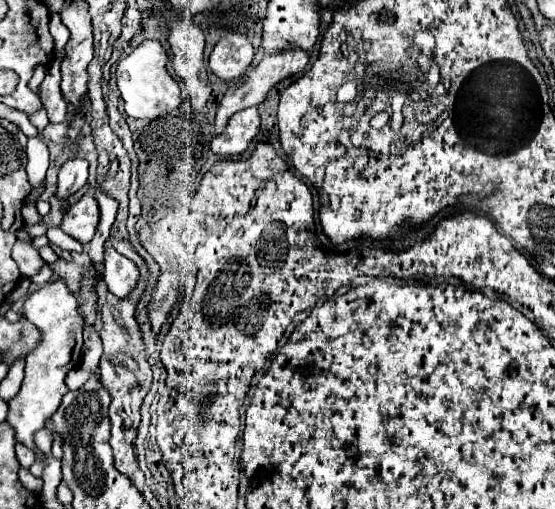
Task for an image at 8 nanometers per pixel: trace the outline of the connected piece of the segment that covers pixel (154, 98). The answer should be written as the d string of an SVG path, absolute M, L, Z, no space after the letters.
M143 41L117 65L117 87L125 101L125 113L133 119L157 119L181 105L179 85L167 71L167 53L159 41Z

